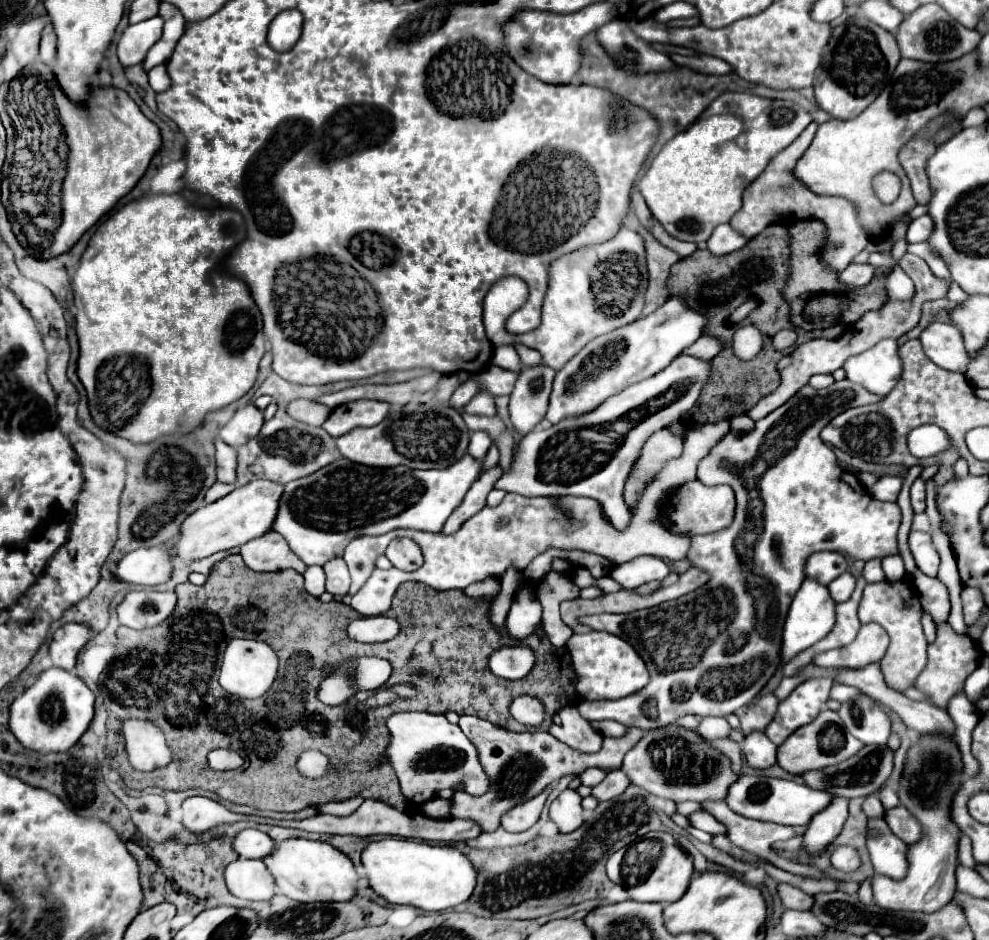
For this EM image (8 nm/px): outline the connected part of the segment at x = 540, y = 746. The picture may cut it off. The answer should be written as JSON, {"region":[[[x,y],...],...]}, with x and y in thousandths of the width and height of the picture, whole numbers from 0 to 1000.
{"region":[[[465,762],[465,770],[463,772],[473,783],[473,787],[481,794],[485,813],[487,813],[489,821],[493,823],[493,828],[495,828],[495,838],[493,838],[493,843],[489,847],[473,847],[473,845],[469,845],[469,855],[457,855],[455,868],[457,870],[477,872],[477,874],[481,874],[487,881],[487,885],[504,883],[508,866],[512,866],[516,860],[520,860],[520,857],[524,857],[524,855],[544,847],[554,836],[562,834],[570,823],[588,823],[590,819],[603,817],[603,815],[605,817],[627,817],[629,806],[633,804],[633,800],[651,783],[649,777],[635,774],[633,783],[629,783],[629,785],[610,785],[609,798],[605,802],[595,802],[593,804],[593,802],[586,802],[584,798],[578,798],[576,794],[570,794],[570,789],[562,789],[562,785],[558,785],[554,779],[516,779],[516,777],[499,772],[497,768],[481,764],[481,762]]]}

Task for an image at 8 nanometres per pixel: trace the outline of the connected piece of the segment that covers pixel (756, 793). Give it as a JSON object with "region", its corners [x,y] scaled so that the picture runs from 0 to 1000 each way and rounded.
{"region":[[[748,826],[736,840],[734,855],[748,868],[760,870],[760,872],[772,872],[793,879],[815,879],[819,870],[837,857],[841,851],[839,845],[833,845],[829,840],[821,840],[813,834],[789,830],[789,828],[775,828],[775,826]]]}

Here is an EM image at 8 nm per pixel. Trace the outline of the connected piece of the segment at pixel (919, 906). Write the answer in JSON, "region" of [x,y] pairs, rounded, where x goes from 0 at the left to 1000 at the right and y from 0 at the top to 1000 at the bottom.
{"region":[[[930,783],[930,787],[918,798],[914,823],[910,830],[910,855],[916,857],[932,877],[934,891],[920,900],[918,915],[920,923],[916,934],[902,936],[898,932],[882,934],[884,962],[896,968],[916,968],[916,970],[946,970],[957,964],[967,949],[967,896],[971,883],[959,874],[959,857],[963,853],[965,843],[971,838],[973,823],[973,806],[967,789],[959,789],[957,785]]]}

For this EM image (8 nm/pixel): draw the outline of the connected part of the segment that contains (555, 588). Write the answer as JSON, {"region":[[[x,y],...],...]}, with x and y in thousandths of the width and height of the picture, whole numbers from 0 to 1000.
{"region":[[[557,607],[551,615],[551,621],[544,623],[544,636],[546,636],[549,646],[548,663],[550,672],[552,672],[552,679],[558,683],[558,687],[562,687],[562,689],[571,687],[574,679],[578,677],[578,670],[574,670],[572,666],[566,668],[566,664],[570,664],[566,660],[566,640],[584,636],[584,630],[586,630],[586,626],[580,621],[573,610],[568,607]]]}

